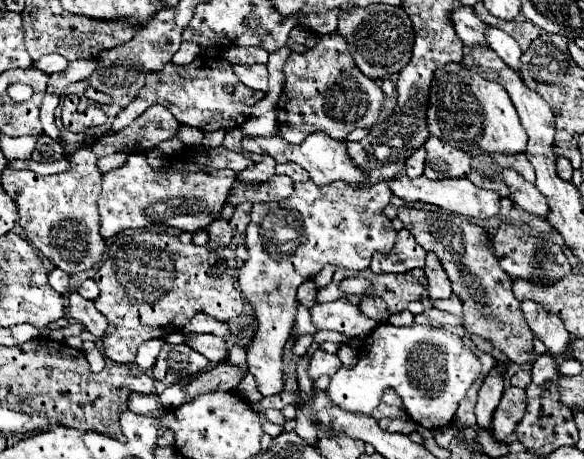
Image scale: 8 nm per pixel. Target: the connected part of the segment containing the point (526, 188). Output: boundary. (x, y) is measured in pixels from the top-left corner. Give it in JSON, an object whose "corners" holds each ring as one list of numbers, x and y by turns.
{"corners":[[505,169,505,181,511,191,509,199,515,205,519,205,523,211,527,211,531,215,547,217,547,213,549,213,547,199,543,197,543,193,539,193,539,189,533,183,525,181,515,169]]}

